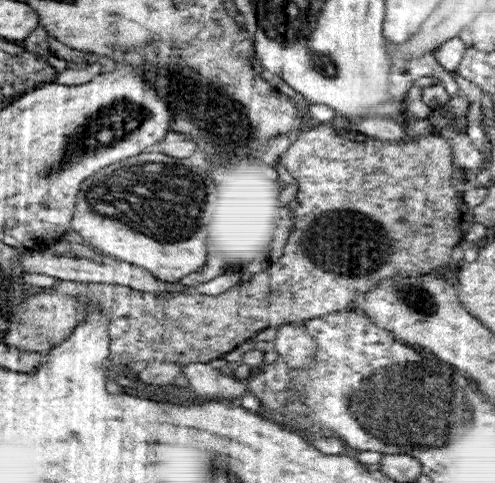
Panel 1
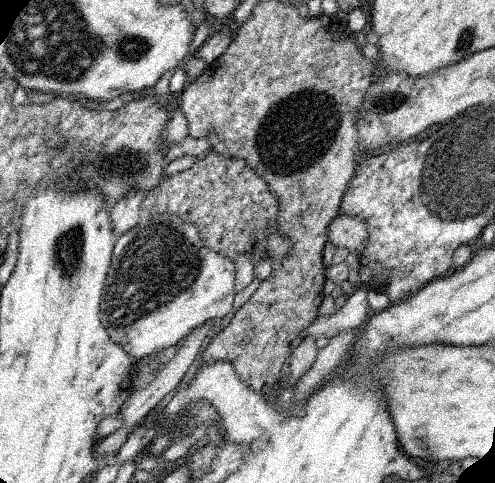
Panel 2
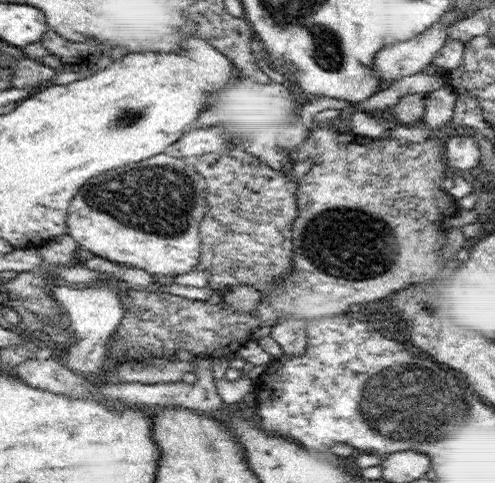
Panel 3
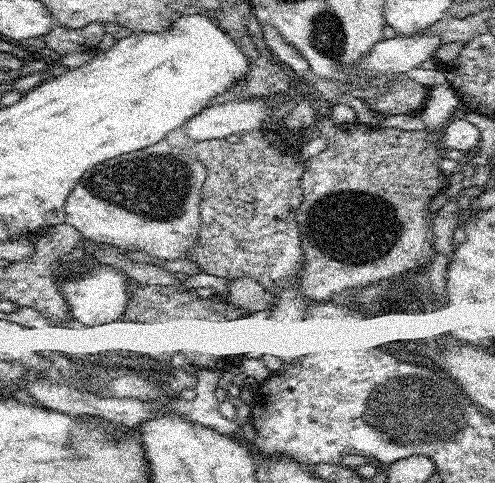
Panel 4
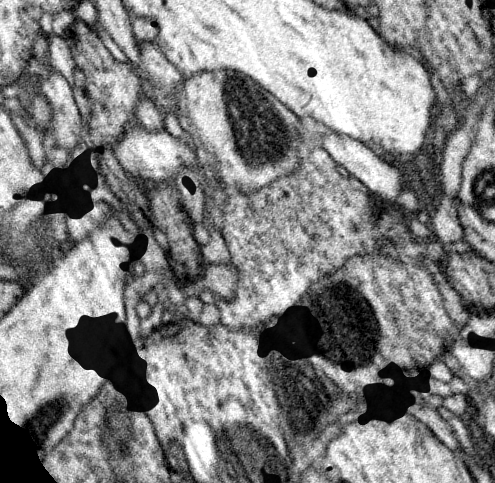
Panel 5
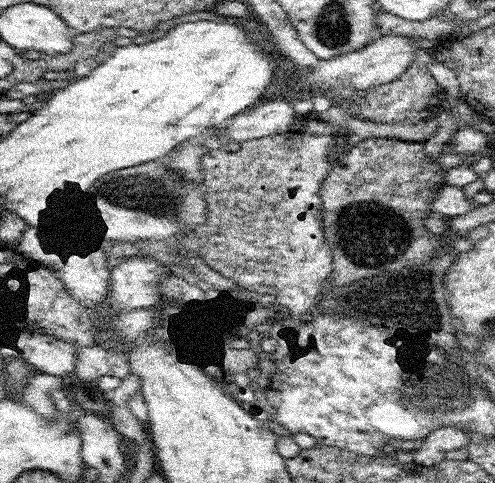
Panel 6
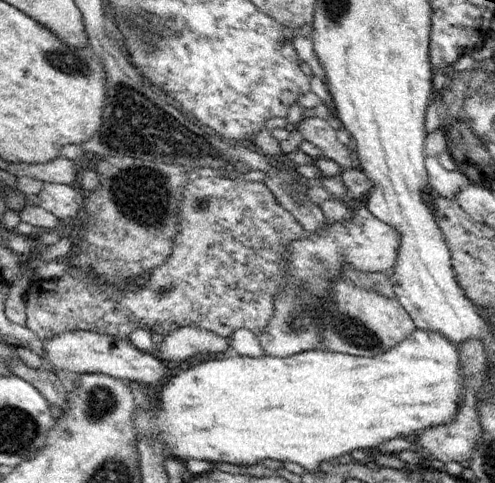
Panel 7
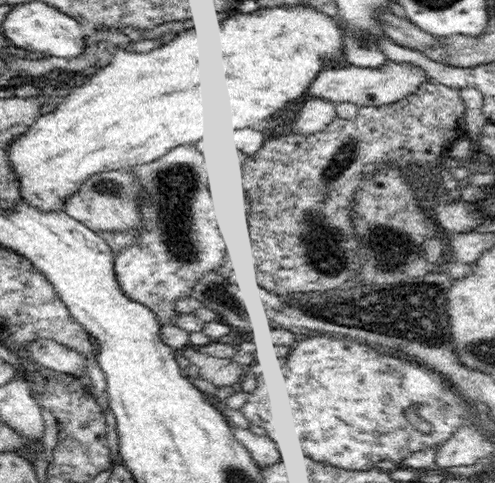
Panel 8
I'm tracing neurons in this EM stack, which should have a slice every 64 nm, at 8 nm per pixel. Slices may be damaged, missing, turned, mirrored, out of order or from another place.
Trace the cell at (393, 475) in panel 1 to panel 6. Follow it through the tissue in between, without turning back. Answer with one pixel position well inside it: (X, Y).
(442, 440)

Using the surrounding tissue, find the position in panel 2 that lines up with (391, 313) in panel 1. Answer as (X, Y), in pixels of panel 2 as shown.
(379, 134)

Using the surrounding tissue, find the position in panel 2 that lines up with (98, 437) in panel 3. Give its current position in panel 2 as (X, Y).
(321, 447)

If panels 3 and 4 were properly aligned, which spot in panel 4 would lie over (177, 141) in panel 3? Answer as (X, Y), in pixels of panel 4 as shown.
(177, 124)

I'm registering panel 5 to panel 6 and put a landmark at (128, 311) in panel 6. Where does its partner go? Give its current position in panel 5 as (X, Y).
(145, 170)

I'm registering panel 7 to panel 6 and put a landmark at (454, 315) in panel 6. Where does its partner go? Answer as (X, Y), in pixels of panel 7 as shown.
(101, 91)

